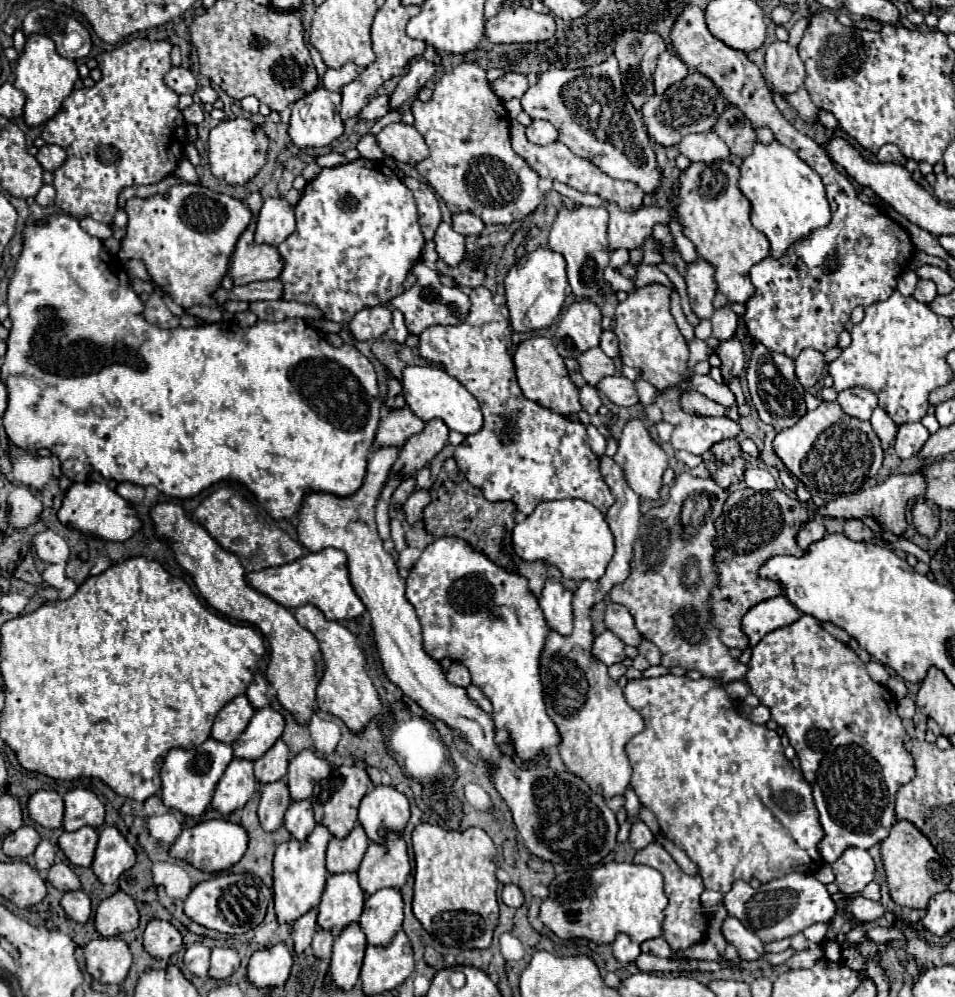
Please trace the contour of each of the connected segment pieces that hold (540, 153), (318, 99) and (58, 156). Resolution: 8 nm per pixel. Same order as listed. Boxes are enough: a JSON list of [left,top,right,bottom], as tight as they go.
[[511,121,643,211],[289,87,343,147],[37,145,65,171]]

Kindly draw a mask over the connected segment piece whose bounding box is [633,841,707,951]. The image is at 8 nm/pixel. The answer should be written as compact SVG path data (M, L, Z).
M649 843L645 849L635 853L635 863L643 863L649 865L657 871L661 871L663 879L665 879L665 895L669 897L669 905L665 909L665 923L663 923L663 937L667 939L667 943L671 945L671 949L687 949L693 943L699 943L705 939L705 931L707 931L707 915L701 907L699 895L703 893L703 879L701 875L687 875L683 873L677 863L671 859L671 855L659 845L659 843Z

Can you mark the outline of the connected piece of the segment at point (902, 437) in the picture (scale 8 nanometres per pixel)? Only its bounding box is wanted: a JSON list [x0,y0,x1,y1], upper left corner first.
[895,423,929,460]

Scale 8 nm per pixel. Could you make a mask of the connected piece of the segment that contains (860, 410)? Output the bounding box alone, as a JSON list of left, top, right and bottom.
[837,389,877,419]

